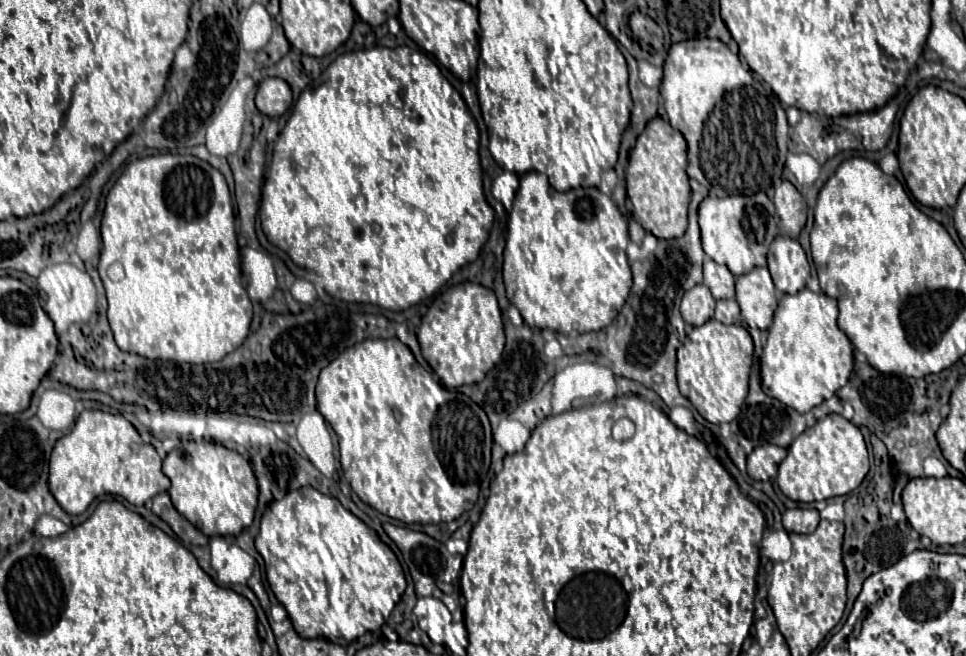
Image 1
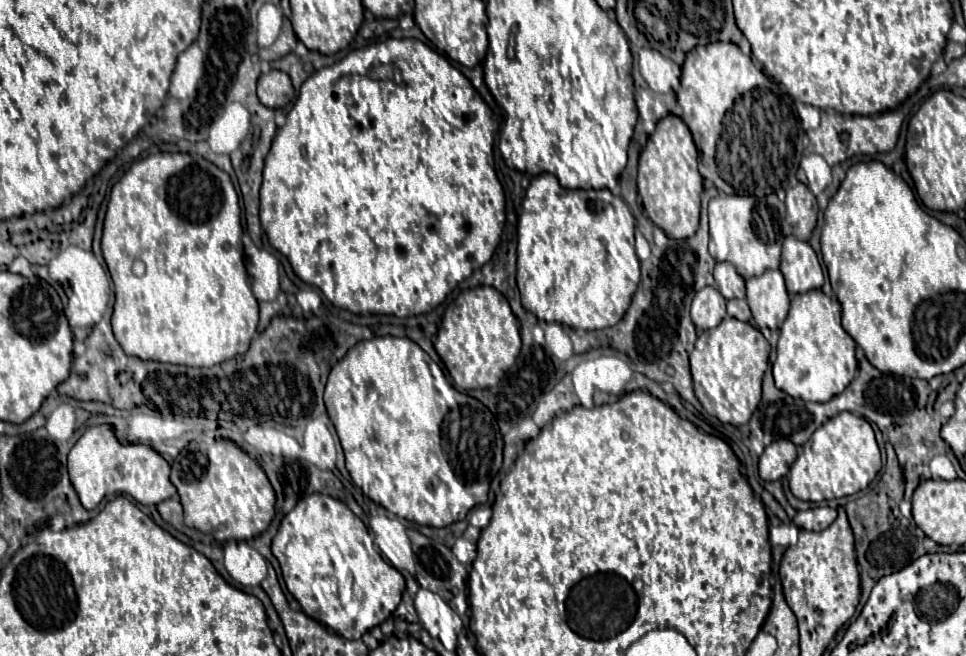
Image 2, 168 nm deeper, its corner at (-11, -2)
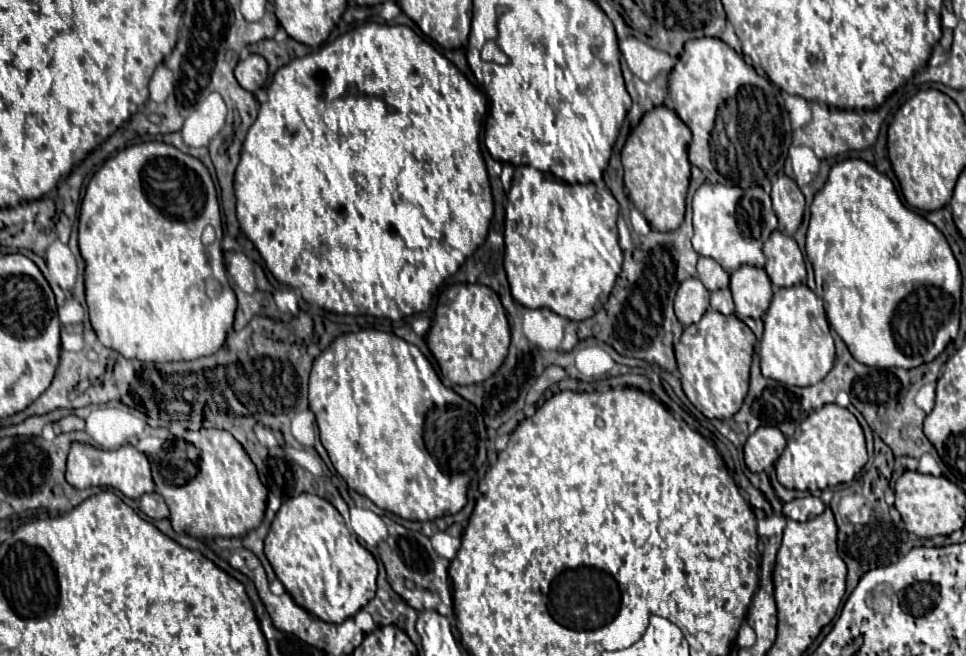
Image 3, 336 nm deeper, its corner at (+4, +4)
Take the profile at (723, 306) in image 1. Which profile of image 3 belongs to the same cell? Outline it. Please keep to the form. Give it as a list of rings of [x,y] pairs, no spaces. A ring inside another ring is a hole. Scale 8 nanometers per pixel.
[[[721,289],[721,291],[713,291],[711,293],[711,307],[723,315],[731,315],[735,305],[731,299],[731,291],[729,289]]]

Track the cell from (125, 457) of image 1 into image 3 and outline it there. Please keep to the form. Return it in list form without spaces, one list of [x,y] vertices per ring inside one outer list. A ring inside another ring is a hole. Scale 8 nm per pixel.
[[[73,443],[69,457],[67,457],[67,481],[77,487],[113,487],[121,491],[129,499],[139,499],[145,493],[151,493],[155,489],[153,479],[151,479],[151,465],[147,457],[137,451],[133,445],[123,445],[115,451],[99,451],[91,445],[81,445]]]

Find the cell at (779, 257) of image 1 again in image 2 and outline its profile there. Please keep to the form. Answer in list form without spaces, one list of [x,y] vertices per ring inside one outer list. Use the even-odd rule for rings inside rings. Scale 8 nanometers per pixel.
[[[788,235],[784,239],[780,271],[786,279],[786,287],[792,295],[820,289],[824,283],[822,267],[820,267],[820,261],[818,261],[814,249],[806,241],[800,241],[792,235]]]

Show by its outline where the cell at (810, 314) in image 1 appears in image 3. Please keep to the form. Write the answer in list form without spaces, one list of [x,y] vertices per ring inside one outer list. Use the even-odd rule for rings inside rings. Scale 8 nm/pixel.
[[[793,285],[789,289],[775,289],[773,301],[763,317],[764,331],[761,339],[761,373],[769,379],[807,387],[821,381],[833,367],[835,345],[825,319],[823,301],[807,285]]]

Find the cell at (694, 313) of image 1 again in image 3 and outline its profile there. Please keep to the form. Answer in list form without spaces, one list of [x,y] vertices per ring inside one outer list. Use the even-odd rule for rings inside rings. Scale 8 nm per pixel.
[[[697,277],[685,279],[675,295],[675,315],[687,327],[697,323],[709,309],[709,291]]]

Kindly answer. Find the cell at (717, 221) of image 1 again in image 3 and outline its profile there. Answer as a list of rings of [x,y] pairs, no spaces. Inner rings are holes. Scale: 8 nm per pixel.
[[[703,183],[693,195],[693,249],[703,257],[713,257],[725,271],[735,271],[741,265],[765,265],[763,241],[759,237],[745,237],[737,223],[737,205],[743,197],[741,187],[727,187],[721,183]]]

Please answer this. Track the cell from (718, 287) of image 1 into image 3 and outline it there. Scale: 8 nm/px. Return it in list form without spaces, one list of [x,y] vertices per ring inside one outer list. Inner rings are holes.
[[[699,257],[697,271],[699,271],[699,279],[703,281],[703,285],[709,291],[729,287],[729,273],[717,261],[713,261],[711,257]]]

